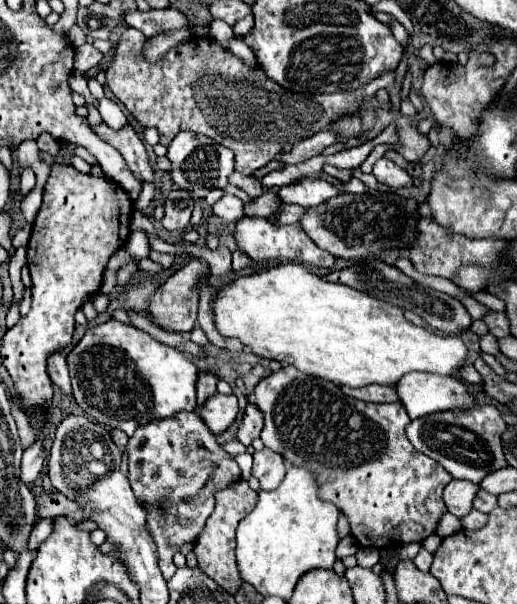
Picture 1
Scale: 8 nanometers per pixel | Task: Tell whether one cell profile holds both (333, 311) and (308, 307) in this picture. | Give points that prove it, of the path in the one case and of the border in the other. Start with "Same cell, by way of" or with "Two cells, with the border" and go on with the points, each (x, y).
Same cell, by way of (321, 311)

